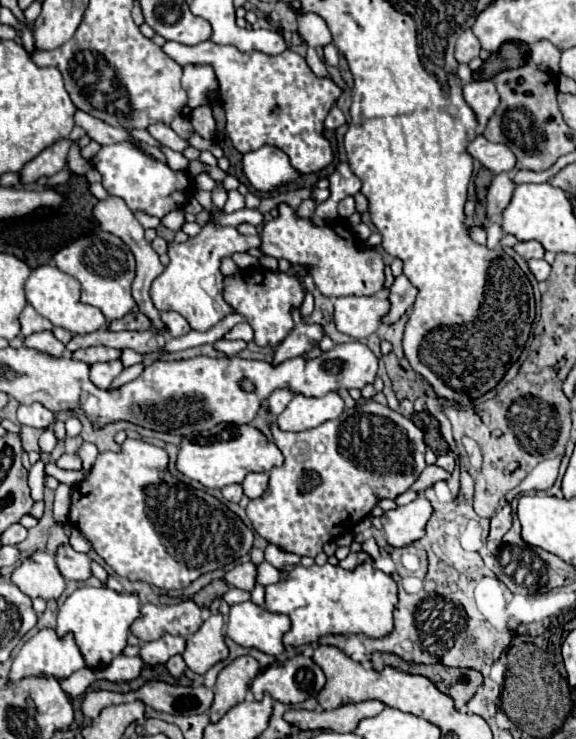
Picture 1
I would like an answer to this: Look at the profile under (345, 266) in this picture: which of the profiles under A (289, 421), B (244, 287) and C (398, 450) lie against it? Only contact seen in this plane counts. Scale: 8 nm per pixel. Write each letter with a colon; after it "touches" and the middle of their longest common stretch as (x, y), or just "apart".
A: apart
B: touches (302, 267)
C: apart

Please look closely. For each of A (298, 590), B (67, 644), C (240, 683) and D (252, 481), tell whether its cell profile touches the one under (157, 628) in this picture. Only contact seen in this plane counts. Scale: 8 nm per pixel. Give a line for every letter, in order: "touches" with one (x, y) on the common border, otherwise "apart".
A: apart
B: apart
C: apart
D: apart

